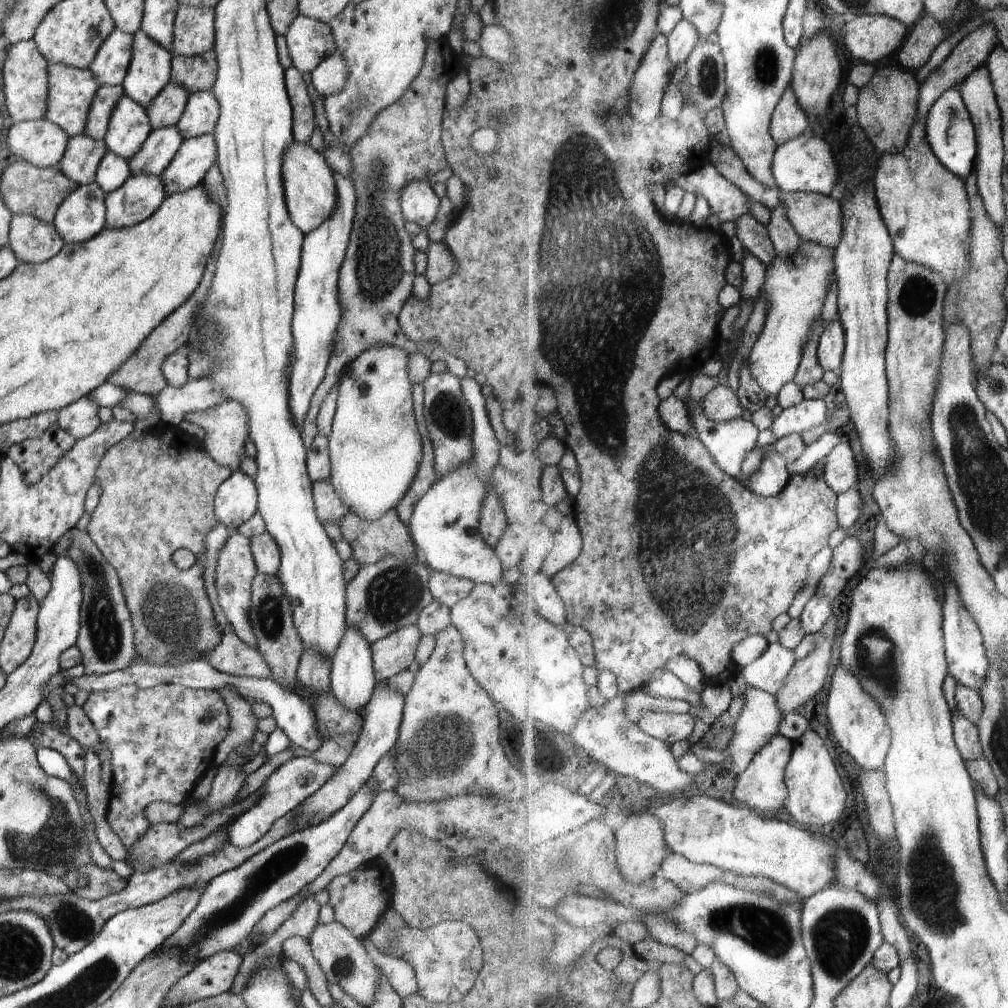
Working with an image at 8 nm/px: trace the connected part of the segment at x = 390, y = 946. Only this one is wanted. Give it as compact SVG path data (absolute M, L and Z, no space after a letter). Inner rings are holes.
M449 917L441 918L436 925L424 925L420 929L399 919L394 928L380 921L364 938L381 953L392 952L394 957L408 962L415 972L418 994L430 1002L460 1002L474 988L482 968L484 951L477 932L466 922Z

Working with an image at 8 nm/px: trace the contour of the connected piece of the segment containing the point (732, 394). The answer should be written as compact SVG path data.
M727 381L722 382L707 397L704 406L718 420L732 420L744 416L744 404L740 402L738 394Z

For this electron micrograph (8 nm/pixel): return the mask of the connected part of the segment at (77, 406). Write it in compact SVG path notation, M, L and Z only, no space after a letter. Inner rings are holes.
M81 398L57 410L57 425L76 440L90 436L101 425L99 406L90 398Z

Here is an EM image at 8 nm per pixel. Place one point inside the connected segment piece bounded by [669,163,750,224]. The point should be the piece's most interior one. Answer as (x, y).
(729, 203)

